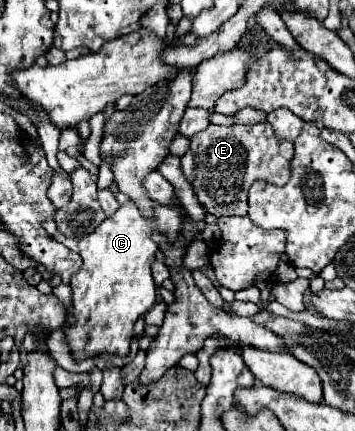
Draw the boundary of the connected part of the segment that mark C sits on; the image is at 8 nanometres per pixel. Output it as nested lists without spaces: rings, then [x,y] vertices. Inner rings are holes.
[[[133,202],[121,206],[109,220],[103,220],[95,232],[83,238],[65,238],[57,230],[53,219],[43,223],[43,227],[53,238],[65,244],[69,250],[81,254],[83,268],[71,276],[71,314],[75,324],[63,324],[65,342],[75,360],[95,358],[97,354],[129,354],[129,342],[133,338],[135,320],[151,310],[155,304],[155,282],[151,276],[153,256],[159,246],[151,240],[151,232],[165,232],[169,240],[177,238],[183,228],[183,208],[173,202],[171,206],[159,206],[155,202],[155,216],[143,218]]]

